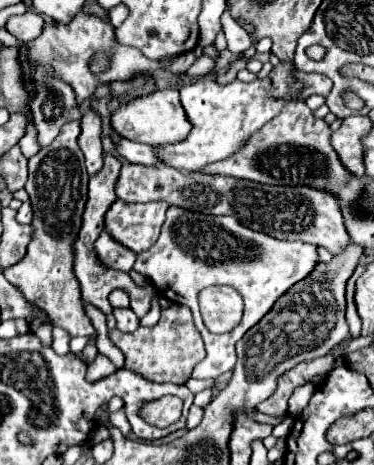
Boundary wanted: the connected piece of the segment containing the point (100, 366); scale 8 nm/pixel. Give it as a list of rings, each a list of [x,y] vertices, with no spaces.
[[[97,354],[97,358],[95,358],[93,366],[87,366],[85,380],[87,380],[87,382],[97,382],[97,380],[101,380],[101,378],[111,376],[115,370],[117,370],[117,368],[115,368],[115,366],[113,366],[105,356]]]

